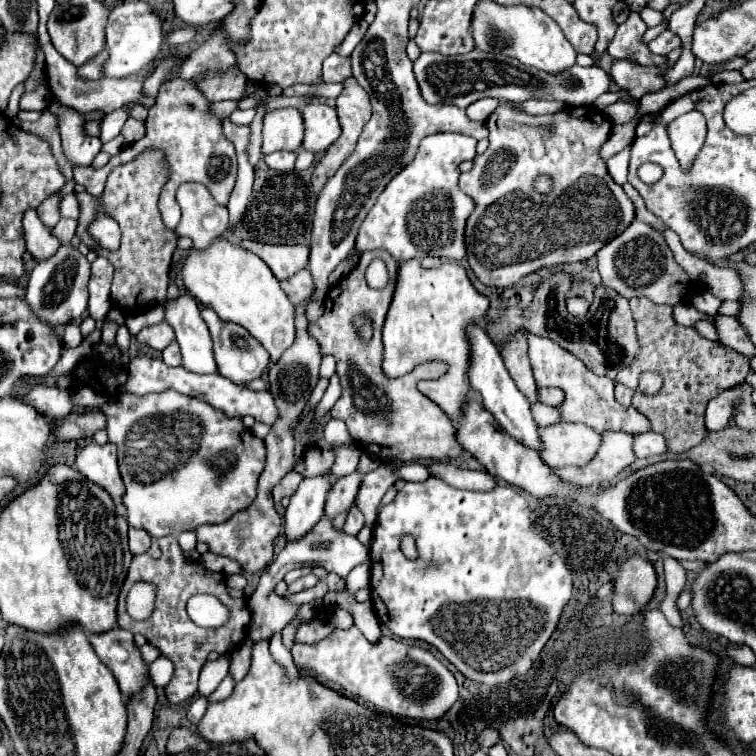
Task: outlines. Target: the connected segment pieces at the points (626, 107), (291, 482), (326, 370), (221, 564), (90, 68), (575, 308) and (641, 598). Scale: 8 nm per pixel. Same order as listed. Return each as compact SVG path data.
M618 100L618 102L610 104L610 106L606 106L604 114L608 114L608 118L612 120L612 124L624 124L624 122L630 122L636 116L636 110L638 110L636 104L638 104L636 100L634 102Z
M288 472L276 486L274 486L274 490L272 490L272 496L274 496L274 502L276 504L280 504L280 500L284 498L284 496L292 496L294 492L296 492L296 488L298 488L298 484L302 482L302 476L298 474L298 472Z
M324 356L320 365L320 378L330 379L336 369L336 361L333 356Z
M206 552L200 556L200 564L206 566L208 570L214 570L214 572L224 572L224 574L242 574L244 570L240 566L236 566L230 558L224 558L220 554L212 554L212 552Z
M100 52L98 56L90 58L88 62L84 62L82 66L78 66L78 76L80 78L88 78L88 80L98 80L100 76L100 64L104 64L104 56L108 56L108 52Z
M574 296L574 298L566 300L566 308L568 308L568 312L572 316L586 316L588 306L590 306L590 302L586 298L582 298L582 296Z
M642 556L626 560L618 568L614 578L614 594L612 594L614 612L624 616L640 612L652 598L654 588L656 588L656 572L650 560Z

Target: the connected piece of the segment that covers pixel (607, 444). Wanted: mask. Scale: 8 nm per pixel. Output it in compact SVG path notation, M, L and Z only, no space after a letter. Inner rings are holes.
M604 432L602 442L594 458L586 466L566 466L558 470L564 480L572 480L574 484L584 486L600 486L610 482L620 470L634 462L632 452L632 436L626 432Z

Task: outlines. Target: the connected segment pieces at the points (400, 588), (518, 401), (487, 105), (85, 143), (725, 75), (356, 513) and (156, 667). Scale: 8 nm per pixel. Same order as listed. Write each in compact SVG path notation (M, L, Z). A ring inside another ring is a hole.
M432 476L420 484L406 482L404 488L398 490L398 496L394 498L394 502L380 508L380 514L378 514L378 520L374 524L374 532L372 532L372 542L370 542L370 562L372 562L370 592L372 592L372 604L374 604L374 610L376 610L380 624L390 628L400 638L424 640L424 642L436 646L438 652L442 652L442 656L450 664L454 664L468 680L478 682L478 684L486 684L486 686L502 686L514 678L522 678L528 674L528 670L532 670L540 662L542 648L556 632L560 616L562 616L564 607L572 596L572 572L568 570L564 560L552 550L552 546L542 536L538 536L534 532L528 502L514 486L498 486L492 492L470 492L470 490L452 488L452 486L448 486L442 480L432 478ZM404 536L414 538L418 558L410 560L400 550L400 542Z
M470 322L466 326L466 336L468 336L468 346L470 346L470 364L468 364L468 380L470 386L480 394L482 404L488 412L494 414L494 418L498 420L498 424L512 434L516 440L520 440L522 444L540 450L540 442L538 442L538 432L536 432L536 422L530 414L530 402L528 398L518 390L518 386L514 384L514 380L510 378L502 354L496 348L496 344L490 340L490 336L486 334L486 330L476 324Z
M484 98L484 100L478 100L478 102L474 102L468 110L466 110L466 114L468 114L468 118L470 120L486 120L498 106L502 106L504 102L502 100L494 100L494 98Z
M52 102L50 108L60 122L60 136L62 136L62 148L66 158L72 162L72 166L90 166L102 148L100 140L84 134L82 130L84 120L76 110L56 102Z
M722 70L722 72L716 72L714 76L712 76L712 82L714 84L720 84L720 82L724 82L724 84L738 84L738 82L742 82L744 78L742 78L742 74L740 74L740 70Z
M350 508L348 512L348 518L346 518L346 524L344 524L344 532L350 534L350 536L358 536L358 532L362 530L364 526L364 516L358 508Z
M164 656L156 658L156 660L150 664L150 678L152 678L152 682L154 682L156 688L158 688L160 682L166 684L166 680L172 678L172 662L168 662L168 658L164 658Z

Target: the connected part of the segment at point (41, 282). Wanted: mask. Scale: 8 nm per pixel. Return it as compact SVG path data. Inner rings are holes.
M60 246L52 260L46 264L36 264L30 274L30 282L26 288L26 302L36 314L36 318L50 328L66 326L78 322L88 308L88 278L90 278L90 262L78 252L78 248Z

